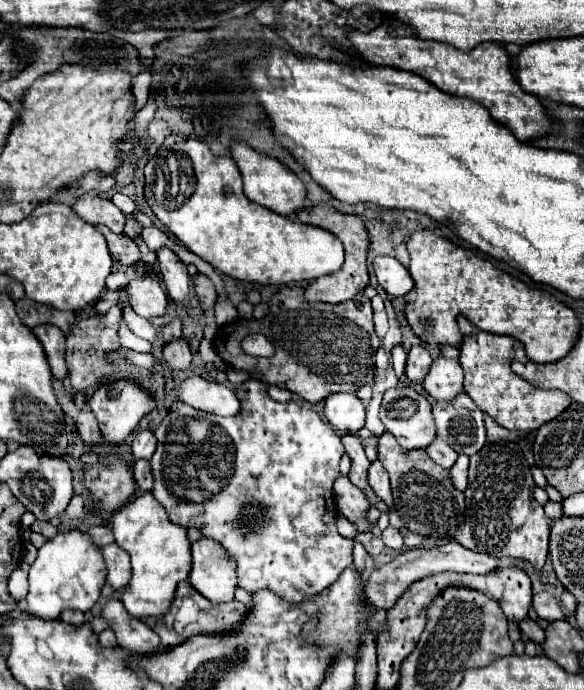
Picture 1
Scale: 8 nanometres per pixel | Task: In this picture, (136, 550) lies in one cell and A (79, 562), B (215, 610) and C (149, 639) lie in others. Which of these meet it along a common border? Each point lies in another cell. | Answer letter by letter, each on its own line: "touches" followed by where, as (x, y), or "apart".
A: apart
B: touches (173, 597)
C: touches (128, 612)

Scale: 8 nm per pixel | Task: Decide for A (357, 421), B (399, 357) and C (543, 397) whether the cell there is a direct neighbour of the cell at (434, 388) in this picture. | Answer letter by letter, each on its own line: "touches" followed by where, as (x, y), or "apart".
A: apart
B: apart
C: touches (463, 374)

